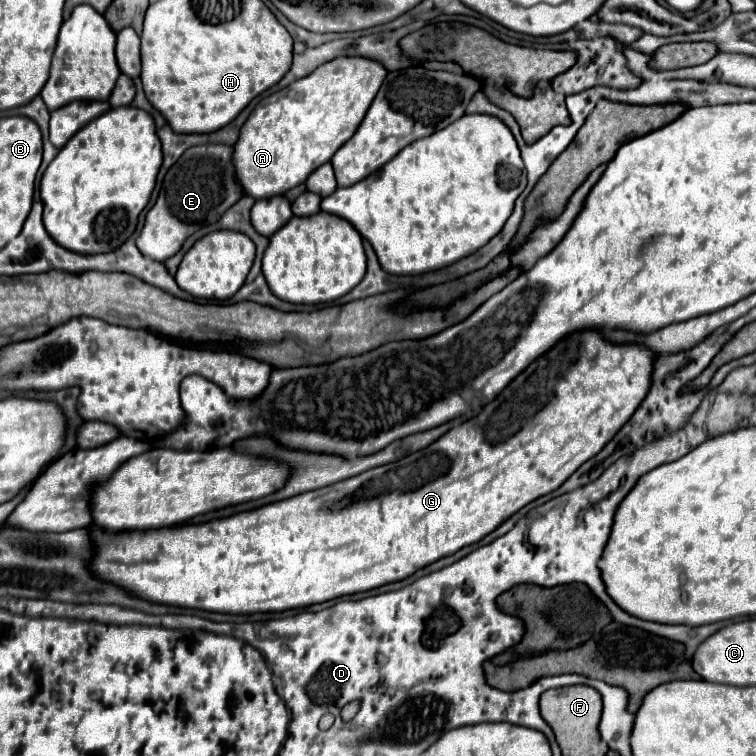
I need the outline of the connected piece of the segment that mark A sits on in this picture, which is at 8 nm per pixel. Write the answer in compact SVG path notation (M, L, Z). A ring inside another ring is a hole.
M360 56L334 58L306 78L262 98L240 128L240 138L234 144L232 160L242 192L254 200L264 200L304 184L356 132L384 78L386 68L380 62Z

